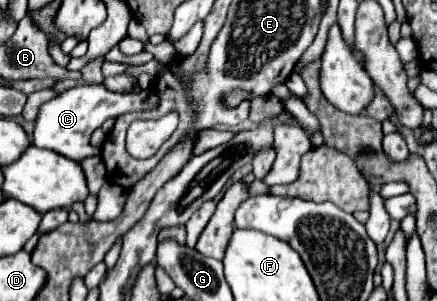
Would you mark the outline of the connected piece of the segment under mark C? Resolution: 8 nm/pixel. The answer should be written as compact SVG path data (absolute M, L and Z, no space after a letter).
M83 84L69 88L57 98L45 102L39 108L37 120L35 120L35 132L33 132L33 144L39 148L55 150L67 158L83 160L85 156L97 154L97 150L89 144L89 136L95 128L99 128L109 116L119 116L125 112L137 112L137 110L155 110L159 106L159 98L155 98L153 90L141 90L141 92L123 92L115 94L107 90L103 84Z

